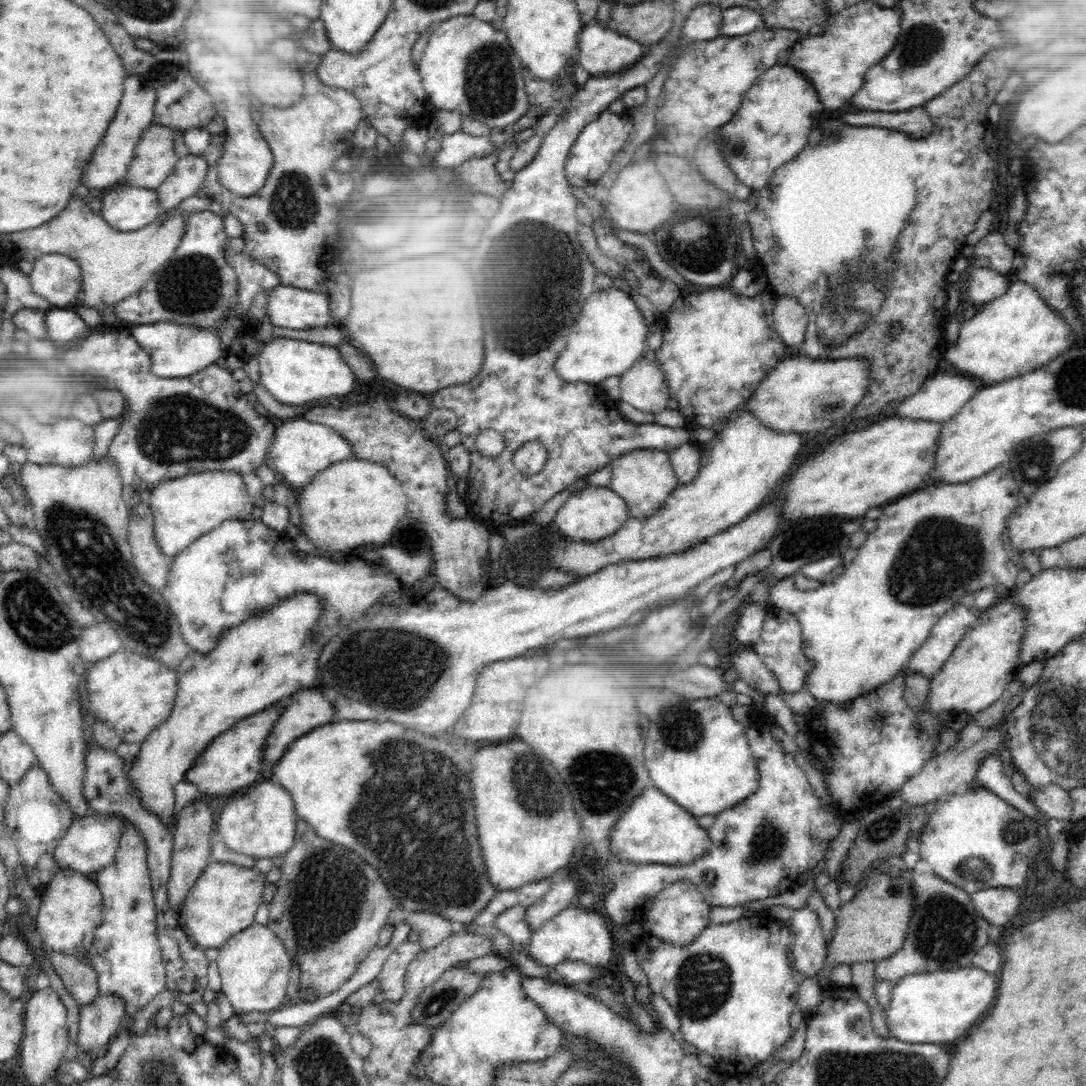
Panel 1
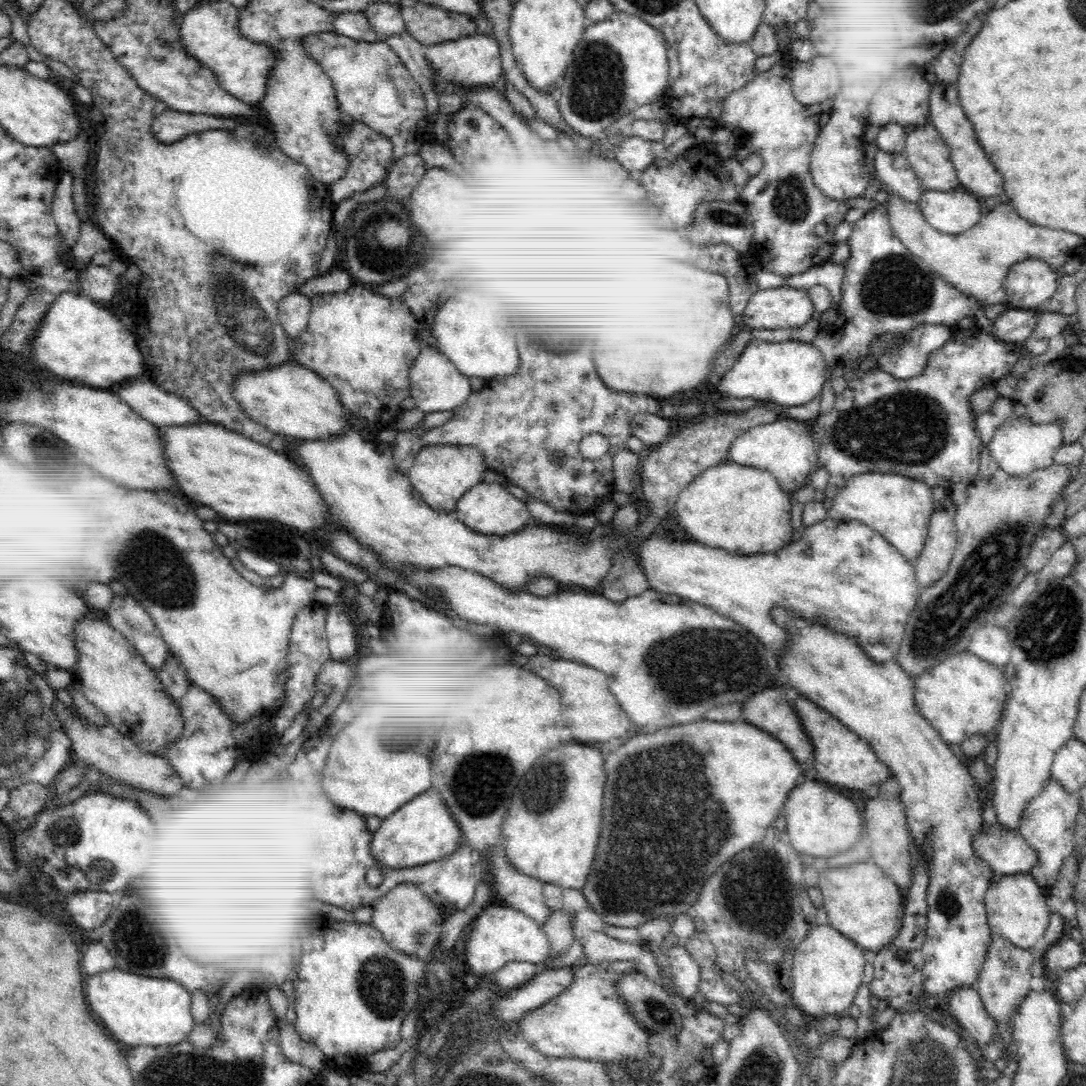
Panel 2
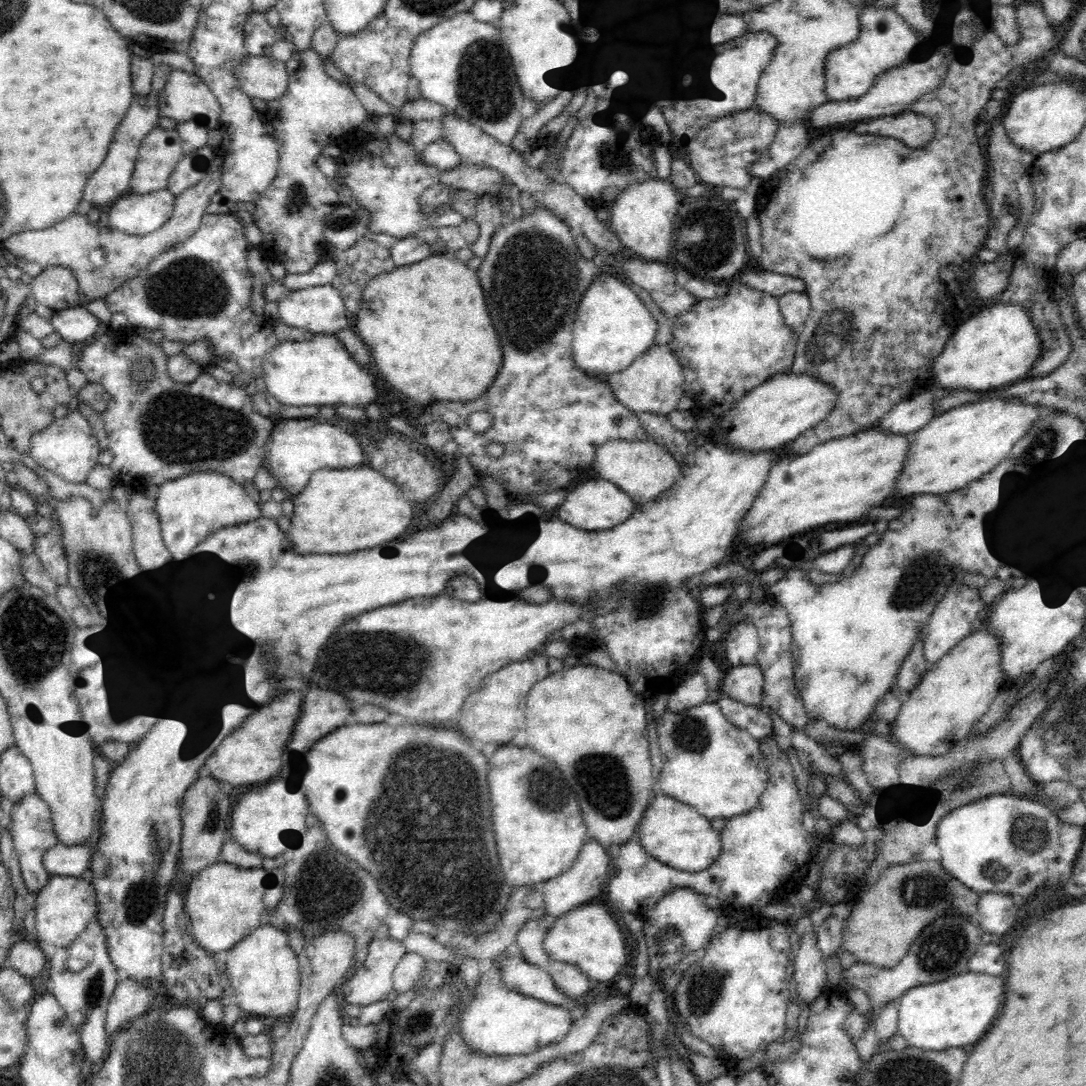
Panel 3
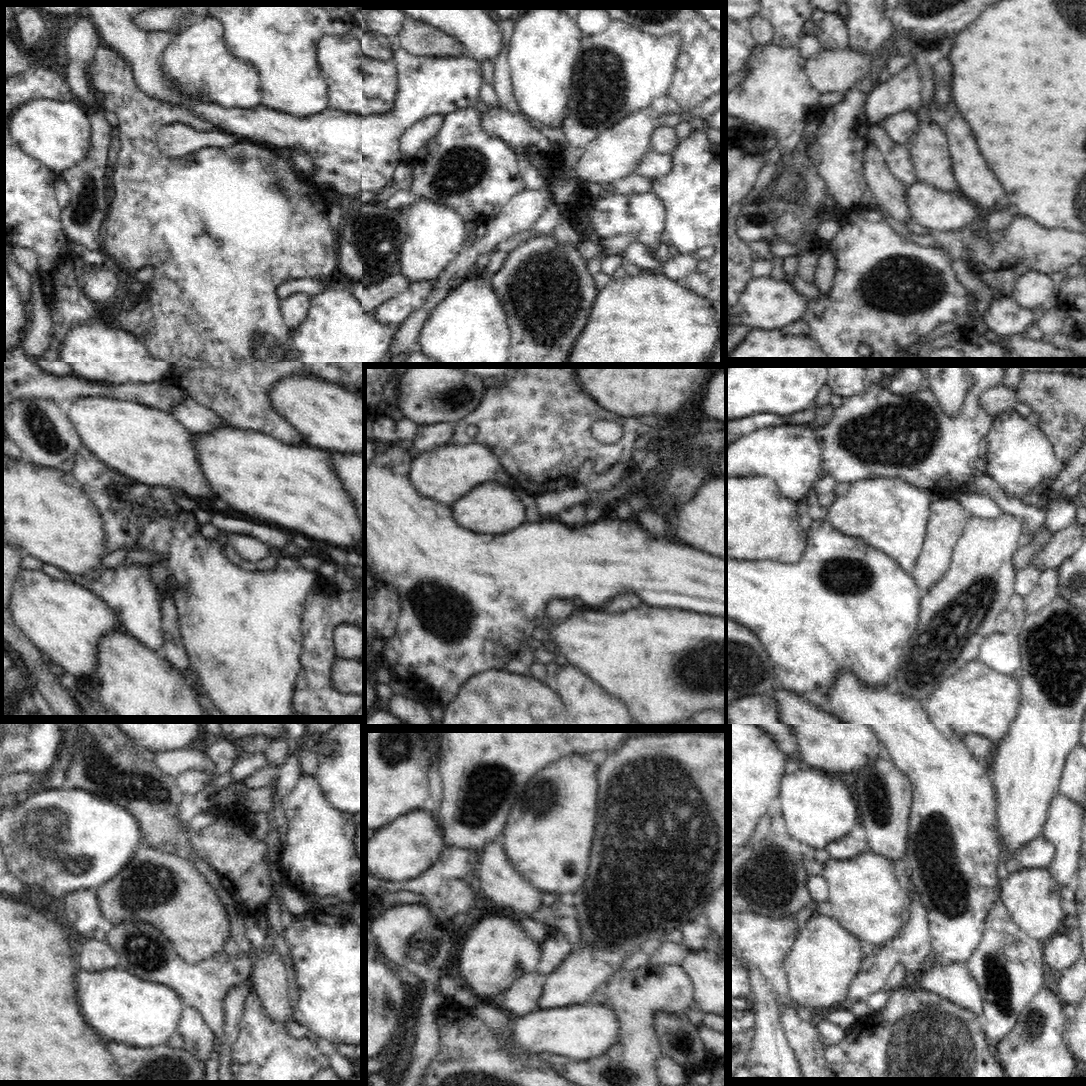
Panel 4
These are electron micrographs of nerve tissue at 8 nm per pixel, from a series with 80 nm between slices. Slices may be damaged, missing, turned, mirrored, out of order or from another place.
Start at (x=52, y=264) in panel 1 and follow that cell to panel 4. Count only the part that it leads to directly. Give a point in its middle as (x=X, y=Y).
(x=1030, y=291)

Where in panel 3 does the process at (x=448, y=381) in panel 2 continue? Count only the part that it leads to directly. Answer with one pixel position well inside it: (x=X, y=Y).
(x=653, y=384)

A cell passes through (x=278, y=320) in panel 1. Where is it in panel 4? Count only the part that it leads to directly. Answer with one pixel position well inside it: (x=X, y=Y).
(x=768, y=303)

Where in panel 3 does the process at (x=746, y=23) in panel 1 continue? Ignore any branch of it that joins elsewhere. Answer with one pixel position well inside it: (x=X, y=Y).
(x=730, y=26)

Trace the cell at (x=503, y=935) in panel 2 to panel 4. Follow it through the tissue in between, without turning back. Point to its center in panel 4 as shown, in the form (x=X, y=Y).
(x=497, y=951)

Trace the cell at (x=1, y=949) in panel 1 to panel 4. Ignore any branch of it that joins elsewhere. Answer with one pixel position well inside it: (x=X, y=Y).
(x=1060, y=952)

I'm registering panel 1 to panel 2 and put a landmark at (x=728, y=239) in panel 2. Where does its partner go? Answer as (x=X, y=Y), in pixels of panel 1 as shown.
(x=357, y=239)

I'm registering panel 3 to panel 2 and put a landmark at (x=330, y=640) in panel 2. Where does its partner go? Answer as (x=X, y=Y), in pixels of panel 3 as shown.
(x=755, y=640)

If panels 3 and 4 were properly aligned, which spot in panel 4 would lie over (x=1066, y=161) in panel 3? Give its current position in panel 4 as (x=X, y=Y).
(x=24, y=167)

